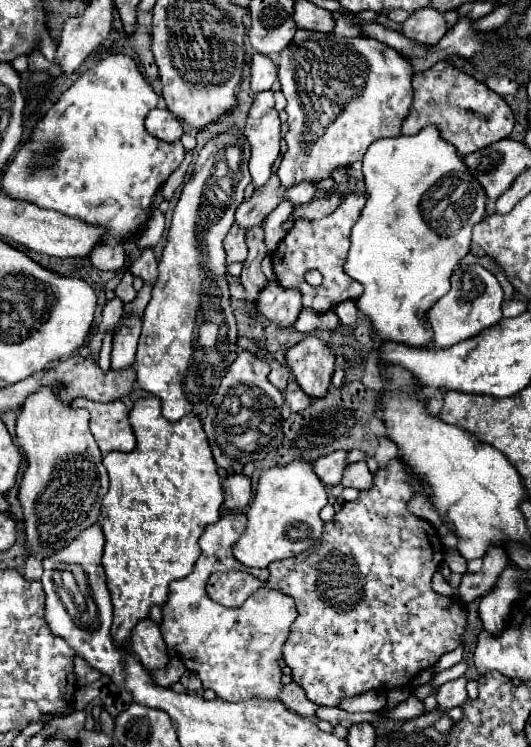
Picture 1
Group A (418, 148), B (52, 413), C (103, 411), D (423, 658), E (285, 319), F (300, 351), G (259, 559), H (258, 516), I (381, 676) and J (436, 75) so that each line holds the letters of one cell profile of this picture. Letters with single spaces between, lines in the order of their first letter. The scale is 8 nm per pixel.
A
B
C
D I
E
F
G H
J

